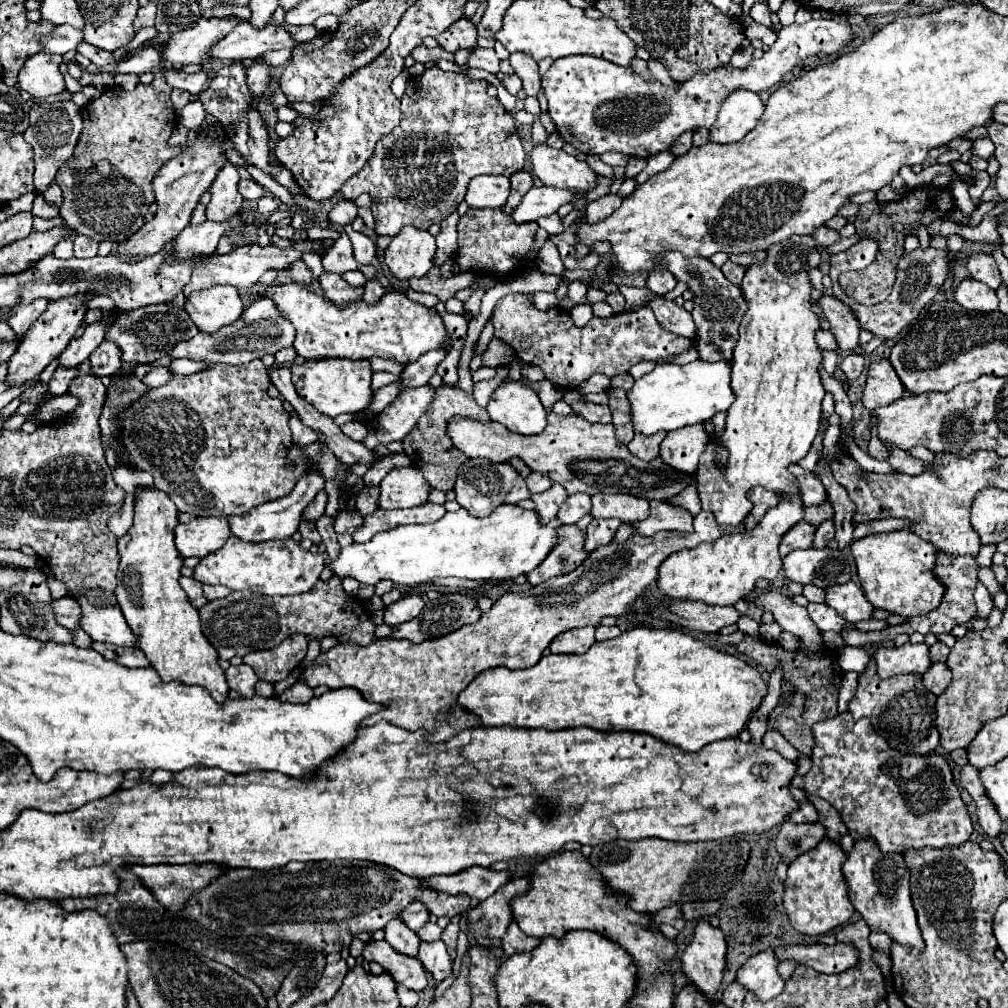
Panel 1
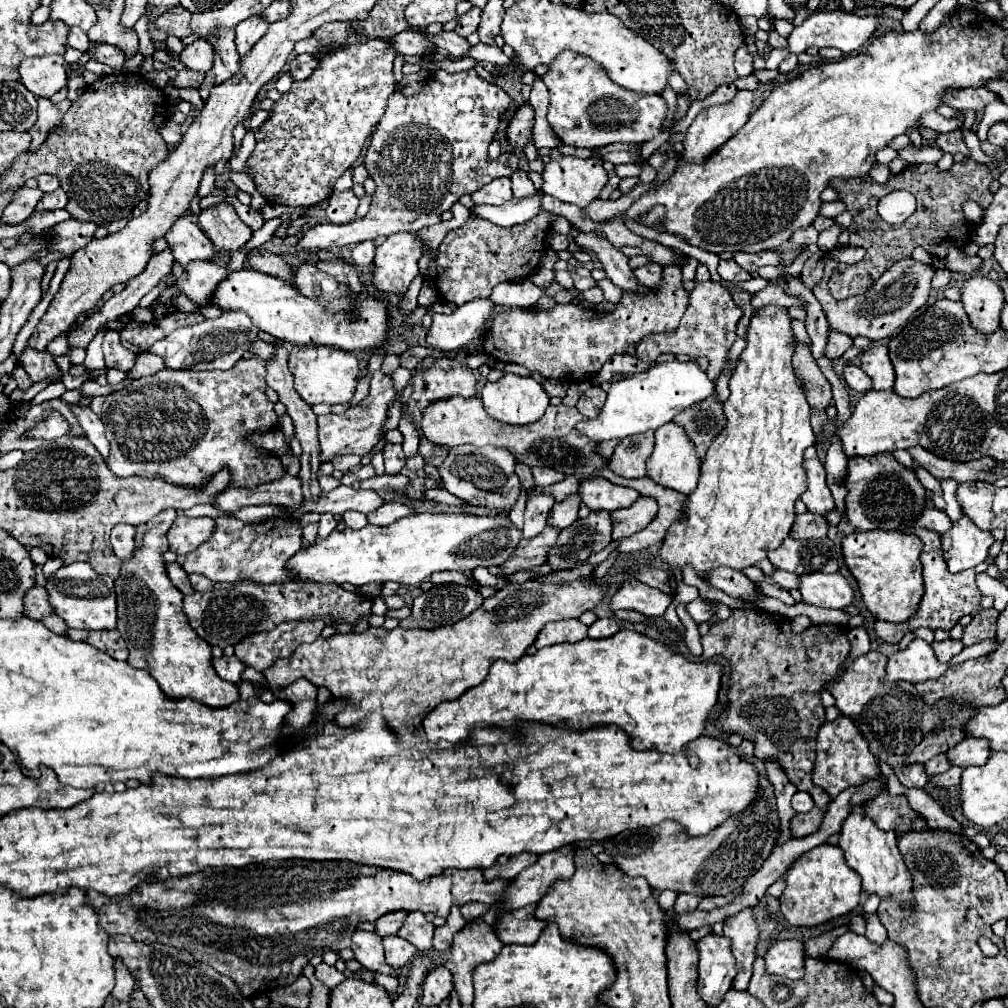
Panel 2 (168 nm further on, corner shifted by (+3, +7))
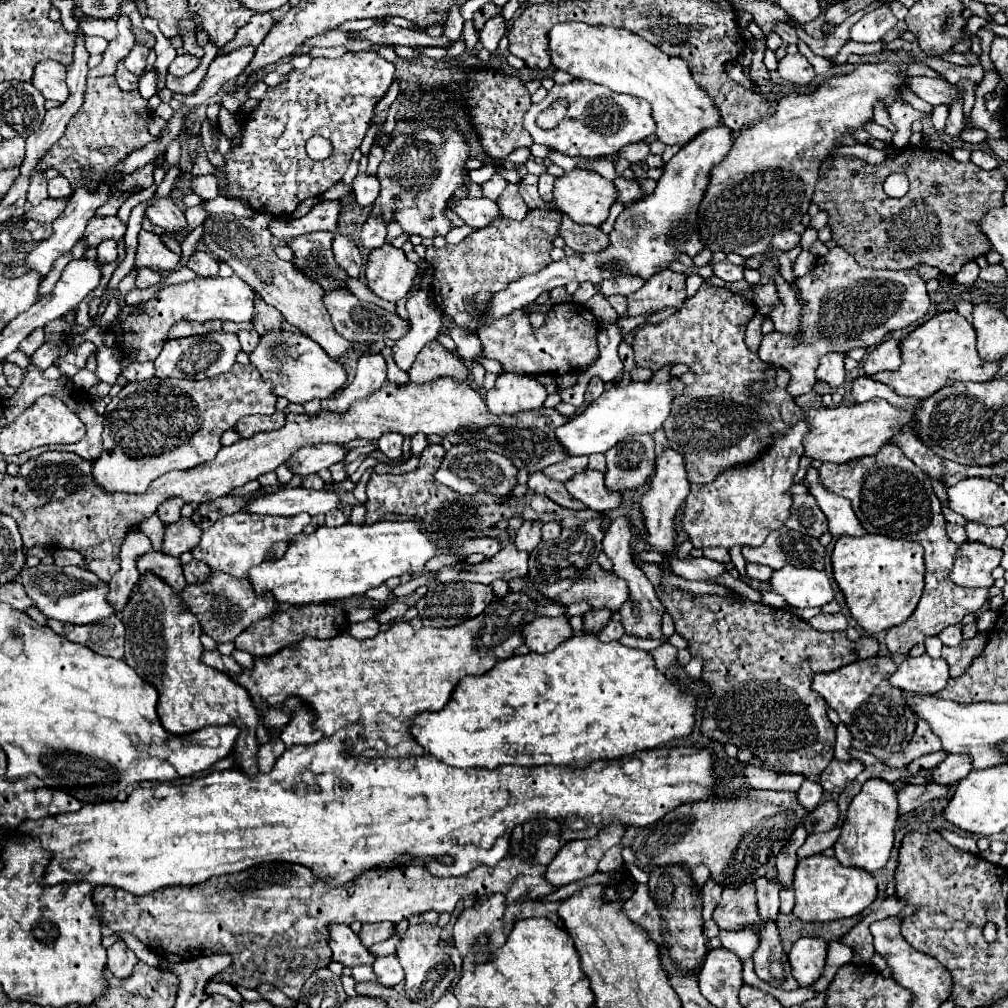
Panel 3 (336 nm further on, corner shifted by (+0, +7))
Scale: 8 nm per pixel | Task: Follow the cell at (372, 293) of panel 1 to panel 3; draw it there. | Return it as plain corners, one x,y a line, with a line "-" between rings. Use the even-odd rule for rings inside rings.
369,216
361,228
361,244
367,250
373,250
385,244
385,236
387,236
387,222
383,220
383,216

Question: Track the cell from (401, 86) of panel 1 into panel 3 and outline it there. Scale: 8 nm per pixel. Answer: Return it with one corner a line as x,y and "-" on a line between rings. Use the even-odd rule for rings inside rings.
583,22
555,24
549,34
553,66
595,84
603,84
613,92
631,94
651,104
657,124
657,138
667,146
685,146
703,130
721,126
721,114
713,98
693,80
685,60
667,56
657,46
611,26
587,26

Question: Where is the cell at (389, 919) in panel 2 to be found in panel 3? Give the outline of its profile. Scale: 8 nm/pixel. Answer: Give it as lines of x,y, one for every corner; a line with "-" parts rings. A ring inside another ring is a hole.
387,922
363,924
363,928
361,928
361,932
359,932
361,944
369,948
369,946
373,946
373,944
377,944
377,942
383,942
383,940
391,938
391,930
393,930
391,922
389,922
389,924
387,924

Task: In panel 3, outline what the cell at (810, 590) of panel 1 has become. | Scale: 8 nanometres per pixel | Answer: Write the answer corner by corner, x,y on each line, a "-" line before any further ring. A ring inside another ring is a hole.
749,562
745,566
745,572
747,572
749,578
757,578
761,582
767,582
771,578
771,574
773,574
773,570
769,570
767,566
763,566
763,564
749,564

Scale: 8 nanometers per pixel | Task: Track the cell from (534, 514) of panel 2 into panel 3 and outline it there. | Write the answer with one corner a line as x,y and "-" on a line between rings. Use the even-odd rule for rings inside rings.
523,522
523,526
515,532
515,546
523,552
533,552
541,542
541,522

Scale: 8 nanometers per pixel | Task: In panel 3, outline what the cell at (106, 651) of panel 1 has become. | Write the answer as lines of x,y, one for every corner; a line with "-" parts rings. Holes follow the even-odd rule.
113,614
111,618
103,618
95,624
85,626
71,626
55,620
47,620
47,626
59,634
65,636
71,642
85,644
93,652
101,656
111,656
121,660
123,658
123,638
125,638
125,626
123,622

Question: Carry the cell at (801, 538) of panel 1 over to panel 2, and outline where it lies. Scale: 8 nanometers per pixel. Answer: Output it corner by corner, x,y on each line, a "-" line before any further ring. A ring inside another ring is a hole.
804,512
796,516
790,536
794,540
812,540
812,538
824,538
826,532
828,532
828,524
822,514

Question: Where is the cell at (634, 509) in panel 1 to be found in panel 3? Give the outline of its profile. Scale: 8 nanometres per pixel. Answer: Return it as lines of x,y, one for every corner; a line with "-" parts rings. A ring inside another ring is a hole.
587,468
585,472
573,476
565,482
565,488
573,498
583,502
587,508
597,512
609,512
621,504
621,494
611,494
603,484
603,474

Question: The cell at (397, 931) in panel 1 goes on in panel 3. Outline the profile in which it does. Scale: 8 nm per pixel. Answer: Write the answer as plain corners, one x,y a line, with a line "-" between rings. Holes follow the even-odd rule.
395,954
385,956
385,958
377,958
373,962
373,970
377,974
377,982
387,988
395,988
399,982
405,980
403,968
401,968
399,960
395,958

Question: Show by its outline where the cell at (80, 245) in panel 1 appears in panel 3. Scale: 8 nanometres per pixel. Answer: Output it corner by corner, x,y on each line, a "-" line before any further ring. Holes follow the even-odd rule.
104,240
97,248
97,259
103,263
111,263
117,260
117,243
114,240

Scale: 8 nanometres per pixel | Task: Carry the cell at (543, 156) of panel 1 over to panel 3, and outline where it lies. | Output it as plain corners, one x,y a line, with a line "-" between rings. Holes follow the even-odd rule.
577,168
555,180
553,194
555,194
555,206
559,212
569,216
577,224
591,224
591,226
601,226
607,220
609,208
617,202
617,196
619,196
613,182
601,178
595,172
577,170

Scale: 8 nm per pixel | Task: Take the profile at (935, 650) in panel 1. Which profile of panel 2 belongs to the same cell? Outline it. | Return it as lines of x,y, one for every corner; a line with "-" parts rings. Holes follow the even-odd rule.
948,638
948,640
944,640
944,642
932,642
932,650
934,650
934,654
936,654
936,658
940,660
940,662
948,662
952,656
956,656
960,650
962,650
964,646
962,646
962,642
960,640
952,640
952,638

